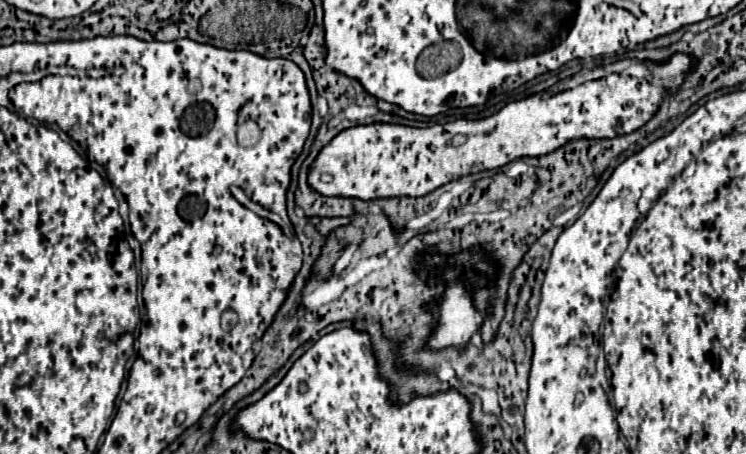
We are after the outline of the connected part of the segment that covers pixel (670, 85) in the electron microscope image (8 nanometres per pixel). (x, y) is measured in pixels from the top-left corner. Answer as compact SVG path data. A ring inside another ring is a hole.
M675 53L665 63L639 61L633 73L625 61L617 61L599 79L581 77L577 83L573 81L573 87L559 83L543 93L507 103L485 119L457 119L425 129L393 123L355 125L337 133L319 151L309 167L307 183L323 197L363 201L421 197L463 175L497 169L519 157L549 155L573 139L613 139L627 135L655 115L663 97L679 87L679 81L683 81L683 75L693 65L695 59L685 53ZM457 133L467 135L461 147L449 145Z

